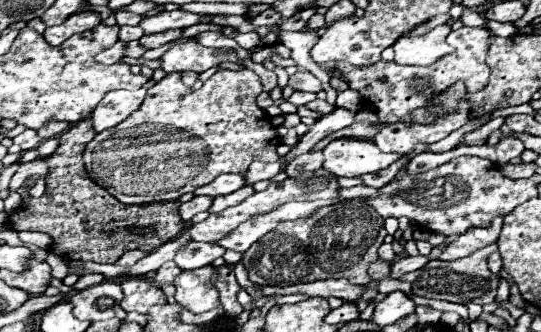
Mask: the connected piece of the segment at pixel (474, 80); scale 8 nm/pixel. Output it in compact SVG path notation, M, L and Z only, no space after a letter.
M469 26L453 30L453 48L455 48L453 54L443 56L433 66L399 66L395 62L379 60L369 68L349 68L349 64L337 64L337 68L341 70L349 88L359 90L365 102L373 104L379 118L385 118L387 114L401 118L413 112L415 108L427 106L427 102L437 92L443 92L445 88L449 88L449 84L455 84L457 80L463 80L469 92L485 88L489 78L489 66L485 64L489 50L489 32L485 28L469 28Z

